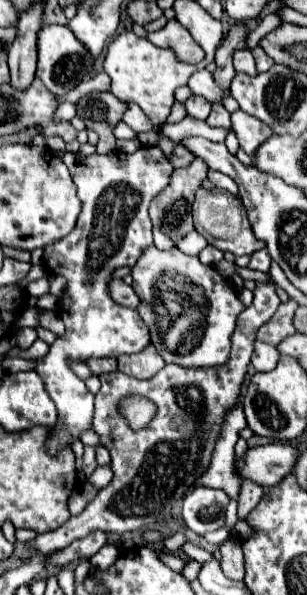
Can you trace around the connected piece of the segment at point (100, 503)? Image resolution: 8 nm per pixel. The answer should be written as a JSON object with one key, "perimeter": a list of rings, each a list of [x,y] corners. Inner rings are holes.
{"perimeter":[[[272,278],[268,282],[256,282],[254,302],[238,316],[236,332],[232,334],[232,354],[224,366],[184,370],[182,366],[166,364],[150,380],[138,380],[122,372],[100,374],[102,388],[96,394],[92,428],[100,436],[100,444],[106,446],[112,456],[114,478],[98,492],[94,502],[90,502],[80,516],[72,516],[58,530],[38,534],[34,538],[32,544],[42,554],[48,556],[54,550],[66,548],[94,530],[124,534],[150,528],[180,504],[192,482],[198,474],[204,474],[208,466],[224,410],[236,402],[236,394],[242,390],[256,344],[256,332],[268,318],[272,318],[278,306],[280,298],[276,294],[276,282]],[[130,396],[144,396],[158,406],[154,418],[142,430],[132,430],[122,414],[122,402]]]}

